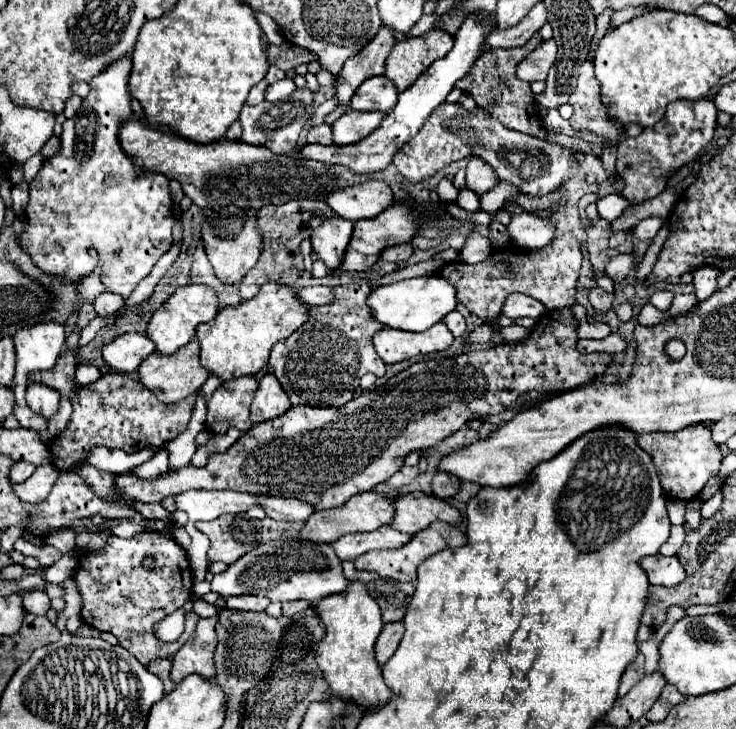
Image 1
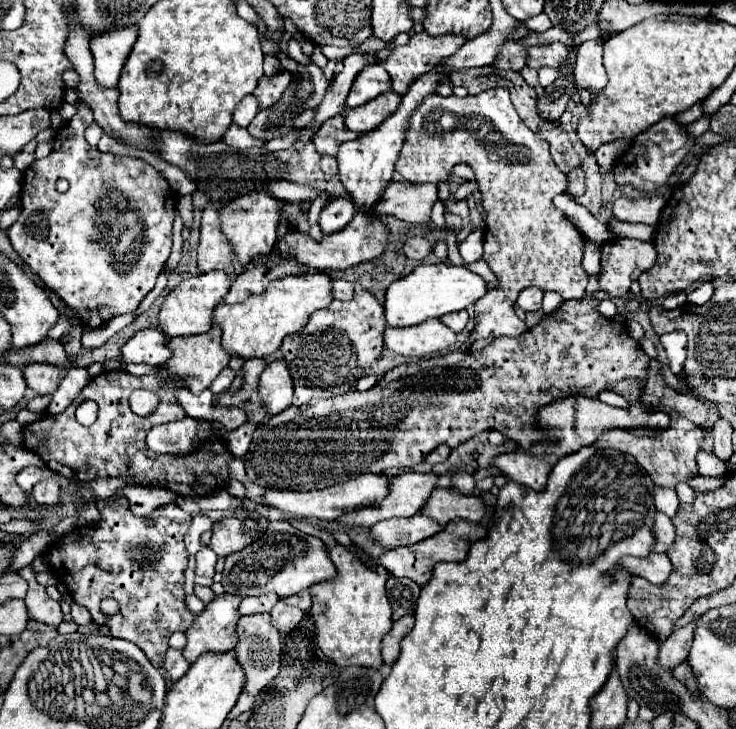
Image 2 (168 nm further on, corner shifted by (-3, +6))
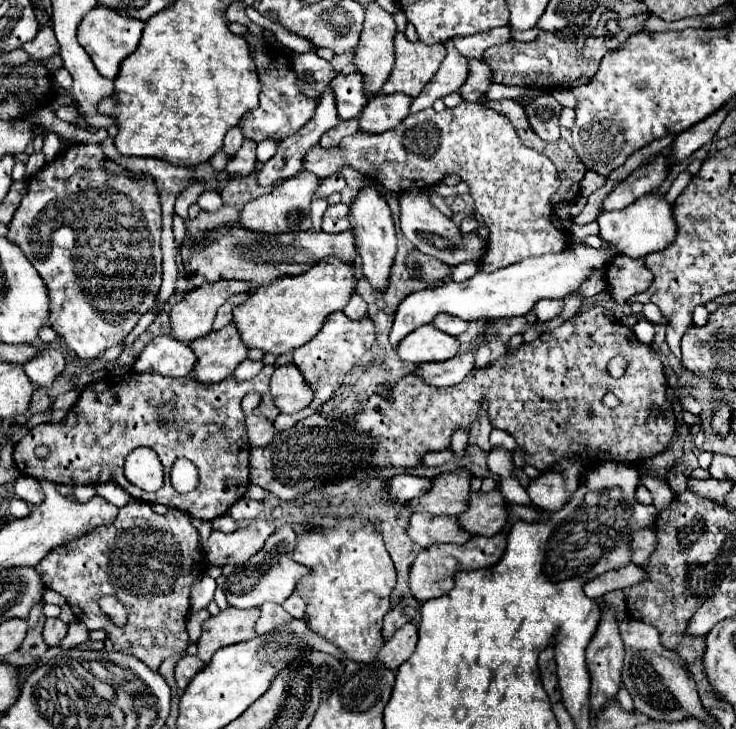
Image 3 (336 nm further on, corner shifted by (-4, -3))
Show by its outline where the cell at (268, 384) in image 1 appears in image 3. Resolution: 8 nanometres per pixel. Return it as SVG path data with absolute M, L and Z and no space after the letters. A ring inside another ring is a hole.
M295 365L275 367L269 389L281 413L293 415L311 403L311 389Z

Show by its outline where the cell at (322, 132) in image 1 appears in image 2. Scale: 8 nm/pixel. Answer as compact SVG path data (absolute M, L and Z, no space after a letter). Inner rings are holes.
M338 114L330 120L326 120L326 124L320 128L320 132L314 136L314 146L318 150L320 156L336 156L338 154L338 146L342 142L348 142L348 140L356 140L360 134L352 132L346 128L344 124L344 116Z

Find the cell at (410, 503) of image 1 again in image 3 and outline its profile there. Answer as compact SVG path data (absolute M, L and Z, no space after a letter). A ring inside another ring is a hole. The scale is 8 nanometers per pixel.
M499 491L473 493L467 501L467 511L459 515L459 525L471 535L495 535L507 523L505 499Z

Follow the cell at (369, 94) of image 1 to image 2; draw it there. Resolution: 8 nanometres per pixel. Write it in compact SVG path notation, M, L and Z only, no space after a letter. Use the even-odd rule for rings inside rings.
M382 64L364 66L352 82L346 106L354 108L354 106L360 106L360 104L366 104L366 102L374 100L376 96L390 92L390 90L392 90L390 78L388 78L388 72L384 70Z

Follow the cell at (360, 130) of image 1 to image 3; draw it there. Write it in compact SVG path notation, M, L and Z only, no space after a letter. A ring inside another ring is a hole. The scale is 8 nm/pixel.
M377 93L363 109L359 117L359 131L367 133L383 133L387 129L393 129L403 121L403 117L409 115L411 97L403 93L385 95Z

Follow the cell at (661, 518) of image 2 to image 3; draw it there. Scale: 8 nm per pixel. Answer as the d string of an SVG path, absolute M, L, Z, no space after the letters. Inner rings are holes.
M655 525L639 529L639 533L635 533L635 537L633 537L633 559L631 561L635 565L645 565L649 561L651 553L655 553L655 545L657 545Z

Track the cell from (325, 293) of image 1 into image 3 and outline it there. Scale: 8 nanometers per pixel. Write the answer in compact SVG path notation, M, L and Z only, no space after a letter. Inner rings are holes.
M353 293L351 299L349 299L349 303L347 303L347 307L343 309L343 313L345 313L349 319L359 319L359 317L363 317L363 315L367 313L367 303L363 301L361 295Z

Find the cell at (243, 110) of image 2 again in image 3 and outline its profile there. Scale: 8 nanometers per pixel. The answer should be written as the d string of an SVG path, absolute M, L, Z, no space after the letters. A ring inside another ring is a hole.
M235 125L235 127L231 127L231 129L227 131L227 135L225 135L223 151L225 151L227 155L235 155L237 149L241 147L241 143L243 143L243 131Z

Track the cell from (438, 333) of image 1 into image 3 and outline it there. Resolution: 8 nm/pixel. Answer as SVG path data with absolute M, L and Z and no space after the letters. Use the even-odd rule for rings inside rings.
M425 325L409 333L399 345L397 353L403 361L411 363L429 363L429 361L447 361L459 351L459 341L433 325Z

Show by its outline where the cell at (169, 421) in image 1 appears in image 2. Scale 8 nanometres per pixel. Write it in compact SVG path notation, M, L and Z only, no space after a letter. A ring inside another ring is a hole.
M160 368L156 374L146 374L146 376L132 376L132 374L124 372L124 370L106 370L100 376L92 378L90 384L78 394L78 398L62 414L44 416L44 418L24 426L24 430L22 430L22 444L24 444L26 450L32 450L34 454L38 454L52 472L58 472L64 478L70 478L70 480L76 480L76 482L88 482L88 480L96 480L96 478L122 478L122 480L132 478L134 486L168 488L168 490L176 492L178 496L210 496L210 494L214 494L214 492L218 492L218 490L222 490L226 486L226 482L228 482L228 464L234 458L230 454L224 438L222 436L210 436L200 446L192 448L192 452L188 456L158 456L152 450L148 450L148 446L146 446L146 432L152 426L158 426L158 424L182 420L186 416L182 404L178 400L174 400L174 402L160 402L156 412L152 412L146 418L136 416L130 410L130 406L128 406L128 396L130 396L132 390L146 388L146 390L156 392L156 390L160 390L160 382L162 380L164 380L164 368ZM84 400L94 400L98 404L98 420L92 426L88 426L88 428L82 426L74 418L76 408Z

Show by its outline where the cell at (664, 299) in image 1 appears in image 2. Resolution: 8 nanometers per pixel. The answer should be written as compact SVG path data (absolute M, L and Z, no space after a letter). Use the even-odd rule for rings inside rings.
M680 292L680 294L670 294L670 296L664 298L662 308L664 308L664 310L674 310L674 308L682 306L684 302L686 302L686 294L684 294L684 292Z

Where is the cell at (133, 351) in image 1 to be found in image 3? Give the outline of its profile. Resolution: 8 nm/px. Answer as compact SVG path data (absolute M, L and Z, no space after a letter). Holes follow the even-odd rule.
M155 337L145 345L131 365L139 373L159 373L169 377L185 377L195 365L195 355L187 343L173 337Z

